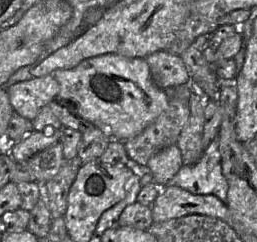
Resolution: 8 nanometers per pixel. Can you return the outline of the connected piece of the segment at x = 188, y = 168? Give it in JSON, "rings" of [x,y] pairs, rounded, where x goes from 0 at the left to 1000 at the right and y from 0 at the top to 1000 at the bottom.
{"rings":[[[852,558],[840,562],[798,612],[786,649],[755,682],[708,682],[689,715],[638,764],[619,773],[689,769],[767,806],[829,806],[864,835],[883,835],[887,760],[860,694],[852,632]]]}

